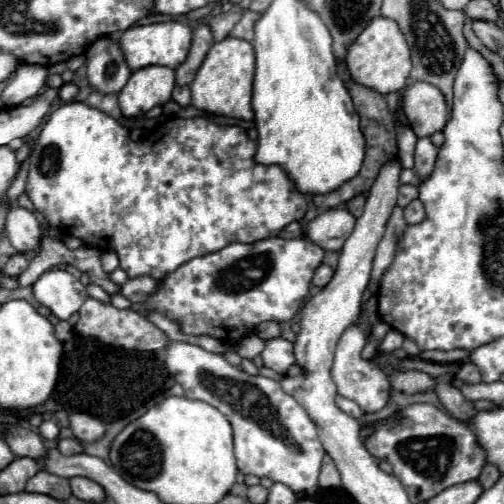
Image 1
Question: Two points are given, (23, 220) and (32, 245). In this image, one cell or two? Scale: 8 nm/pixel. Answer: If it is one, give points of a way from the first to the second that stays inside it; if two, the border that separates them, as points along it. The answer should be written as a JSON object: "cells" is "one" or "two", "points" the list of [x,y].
{"cells":"one","points":[[23,235]]}

